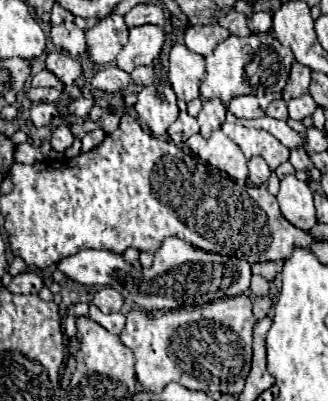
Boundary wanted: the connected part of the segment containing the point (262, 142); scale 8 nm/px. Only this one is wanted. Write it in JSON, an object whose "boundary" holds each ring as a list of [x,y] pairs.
{"boundary":[[[224,123],[222,131],[242,149],[246,159],[260,155],[266,159],[268,167],[274,171],[280,163],[284,163],[290,155],[290,149],[284,147],[274,135],[270,135],[264,129],[248,129],[244,125],[234,125],[234,123]]]}

